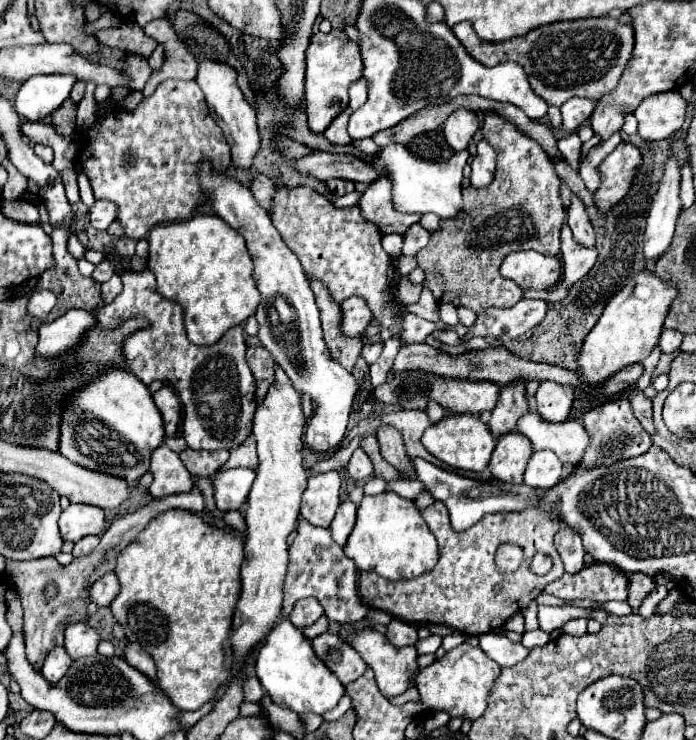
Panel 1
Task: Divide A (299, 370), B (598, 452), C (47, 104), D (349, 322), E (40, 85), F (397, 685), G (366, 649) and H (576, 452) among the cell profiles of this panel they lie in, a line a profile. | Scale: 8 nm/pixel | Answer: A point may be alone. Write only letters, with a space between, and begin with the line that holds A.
A
B
C E
D
F G
H

